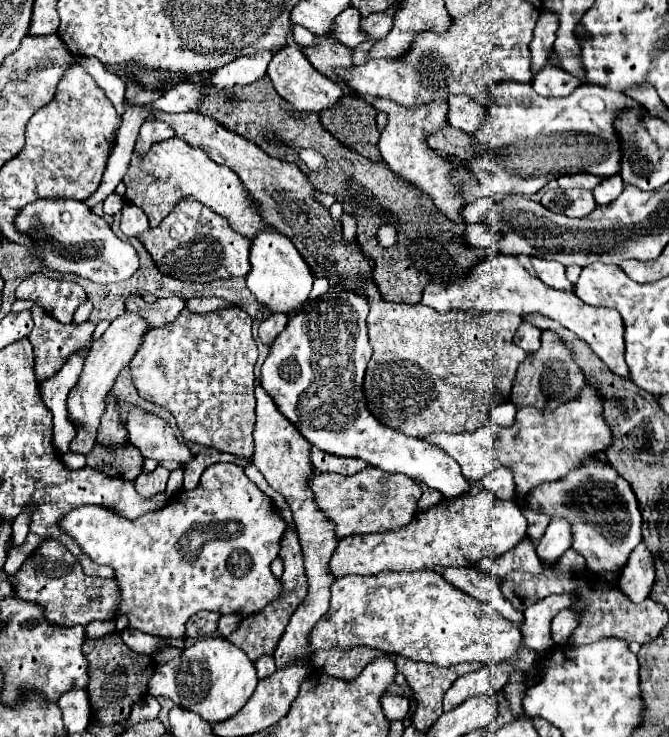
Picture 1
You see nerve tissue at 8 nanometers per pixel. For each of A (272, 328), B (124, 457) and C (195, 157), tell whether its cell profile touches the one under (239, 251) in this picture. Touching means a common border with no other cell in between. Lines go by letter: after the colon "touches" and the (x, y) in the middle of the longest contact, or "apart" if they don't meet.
A: apart
B: apart
C: touches (211, 210)

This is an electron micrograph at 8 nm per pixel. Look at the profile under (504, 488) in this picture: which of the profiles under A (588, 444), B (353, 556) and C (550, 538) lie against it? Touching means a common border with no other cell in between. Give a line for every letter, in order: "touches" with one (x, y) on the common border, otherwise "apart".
A: touches (512, 476)
B: touches (498, 498)
C: apart

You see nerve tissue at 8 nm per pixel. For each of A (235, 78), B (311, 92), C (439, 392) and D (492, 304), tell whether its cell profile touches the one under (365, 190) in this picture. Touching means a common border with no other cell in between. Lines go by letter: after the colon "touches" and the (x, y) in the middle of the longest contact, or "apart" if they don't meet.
A: touches (236, 85)
B: touches (288, 100)
C: touches (388, 300)
D: touches (456, 278)

